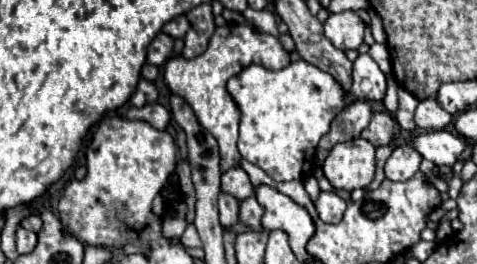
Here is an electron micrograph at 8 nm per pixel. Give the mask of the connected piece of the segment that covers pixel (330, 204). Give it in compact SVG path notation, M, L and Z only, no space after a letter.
M320 193L316 201L316 211L324 223L338 223L346 211L346 201L336 193Z

